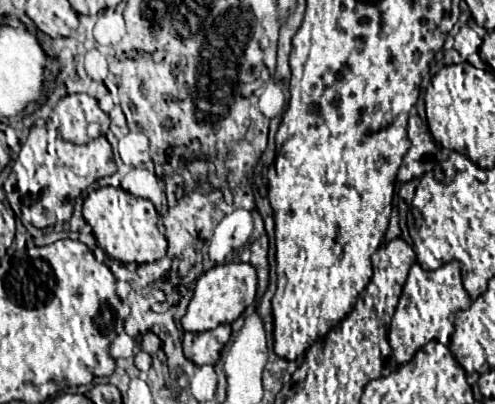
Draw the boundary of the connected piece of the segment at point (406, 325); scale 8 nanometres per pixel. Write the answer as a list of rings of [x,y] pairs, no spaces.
[[[451,260],[437,270],[423,270],[419,264],[413,264],[389,326],[389,344],[397,364],[409,362],[419,348],[432,340],[449,344],[454,333],[455,314],[465,310],[469,304],[469,294],[461,284],[459,262]]]

